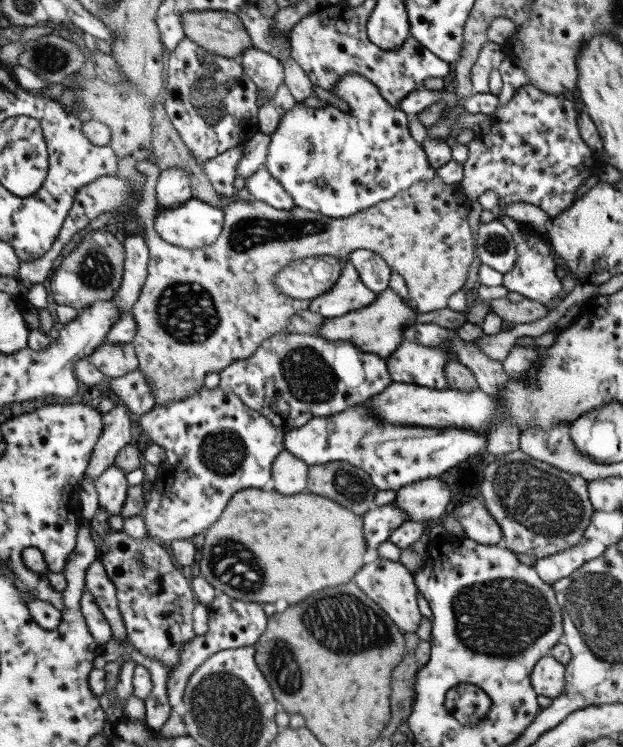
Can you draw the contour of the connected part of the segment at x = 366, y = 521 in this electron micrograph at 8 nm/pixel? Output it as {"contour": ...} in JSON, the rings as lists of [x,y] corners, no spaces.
{"contour":[[[394,501],[386,506],[375,506],[363,515],[362,528],[364,528],[366,548],[378,550],[378,546],[382,542],[389,541],[392,532],[407,521],[406,514]]]}

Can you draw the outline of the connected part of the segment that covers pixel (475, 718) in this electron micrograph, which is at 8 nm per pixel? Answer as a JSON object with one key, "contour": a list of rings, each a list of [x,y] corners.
{"contour":[[[460,683],[445,696],[445,707],[462,724],[477,723],[490,708],[490,697],[473,684]]]}

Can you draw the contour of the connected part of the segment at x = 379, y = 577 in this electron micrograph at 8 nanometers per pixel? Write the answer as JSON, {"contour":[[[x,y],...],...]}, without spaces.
{"contour":[[[376,558],[368,562],[353,578],[353,582],[362,590],[366,596],[378,603],[390,617],[396,626],[405,633],[416,632],[423,619],[418,609],[417,584],[414,581],[414,574],[406,569],[400,561],[390,561],[385,558]]]}

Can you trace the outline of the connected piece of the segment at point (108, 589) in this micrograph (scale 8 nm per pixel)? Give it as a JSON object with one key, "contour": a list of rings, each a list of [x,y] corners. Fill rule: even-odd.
{"contour":[[[95,559],[86,570],[85,586],[94,597],[95,603],[105,614],[104,618],[112,627],[112,636],[118,643],[124,643],[127,632],[122,613],[118,606],[118,597],[114,584],[106,574],[104,563]]]}

